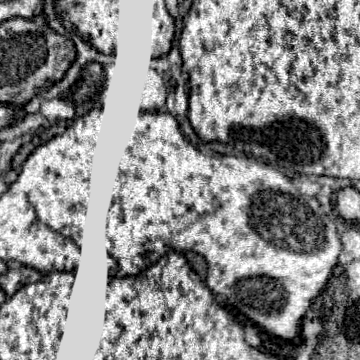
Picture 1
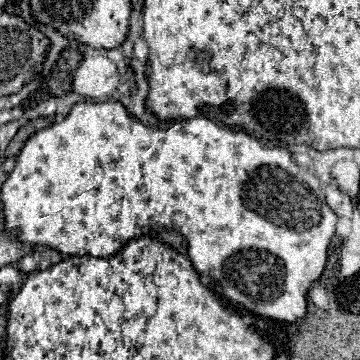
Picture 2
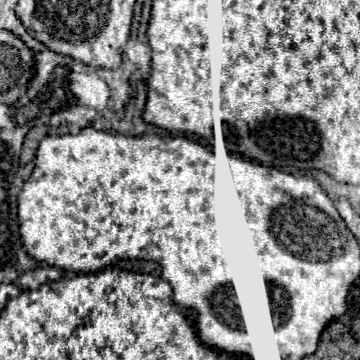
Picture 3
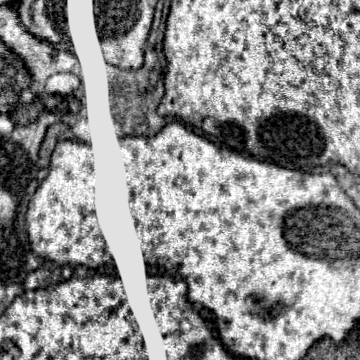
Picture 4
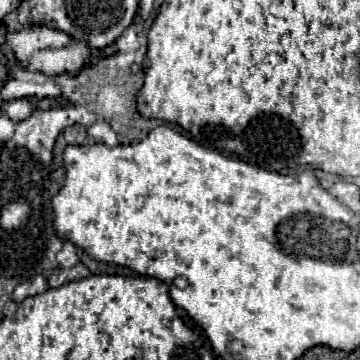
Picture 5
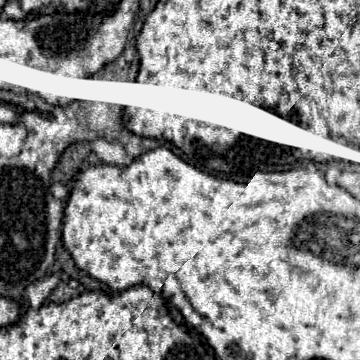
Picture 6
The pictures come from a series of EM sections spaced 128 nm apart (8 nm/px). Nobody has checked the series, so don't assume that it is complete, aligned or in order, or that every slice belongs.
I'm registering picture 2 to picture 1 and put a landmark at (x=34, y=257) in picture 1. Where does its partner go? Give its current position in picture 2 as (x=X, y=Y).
(x=45, y=240)

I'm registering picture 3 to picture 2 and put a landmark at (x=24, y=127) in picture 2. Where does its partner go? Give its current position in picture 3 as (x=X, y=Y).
(x=29, y=138)

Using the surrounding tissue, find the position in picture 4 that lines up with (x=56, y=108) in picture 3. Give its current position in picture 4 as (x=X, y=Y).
(x=66, y=108)

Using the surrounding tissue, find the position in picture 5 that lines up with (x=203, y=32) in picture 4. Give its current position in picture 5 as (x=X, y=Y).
(x=194, y=33)

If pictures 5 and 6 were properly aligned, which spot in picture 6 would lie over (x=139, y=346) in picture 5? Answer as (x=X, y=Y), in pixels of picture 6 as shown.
(x=143, y=342)

